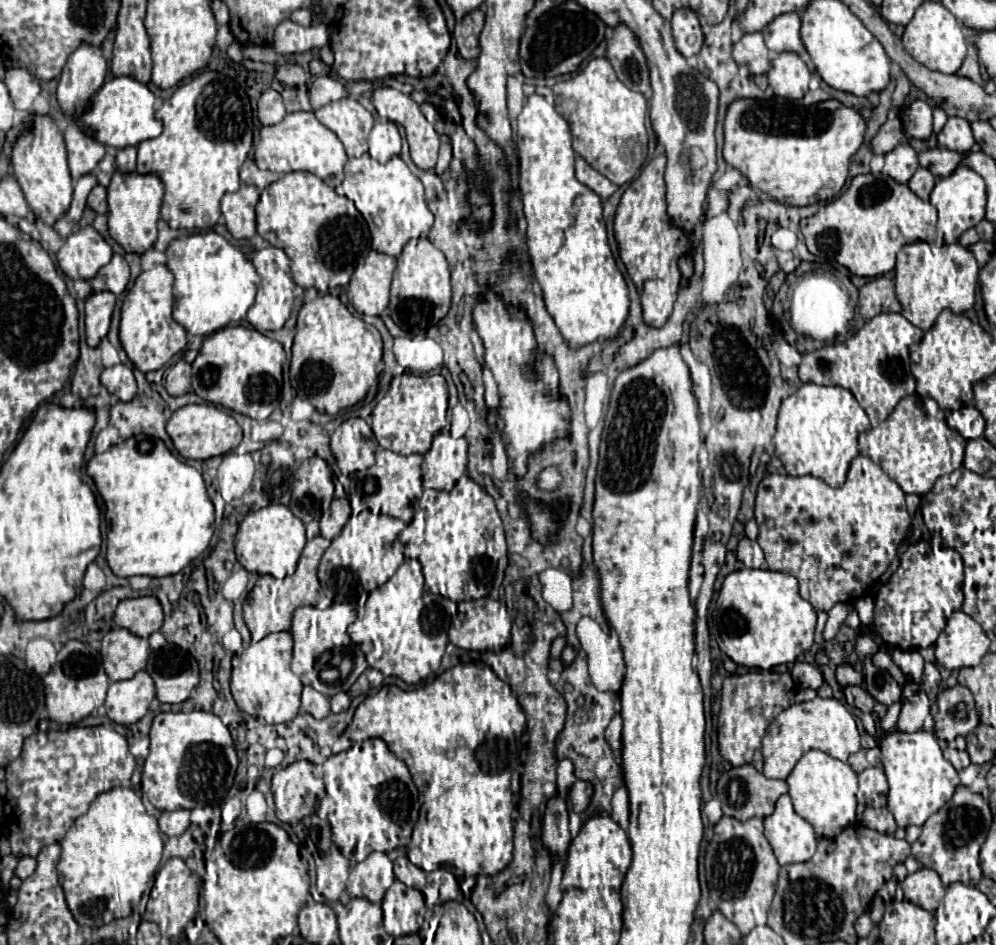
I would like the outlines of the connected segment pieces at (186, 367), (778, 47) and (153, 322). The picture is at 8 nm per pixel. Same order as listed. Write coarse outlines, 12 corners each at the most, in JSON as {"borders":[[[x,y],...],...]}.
{"borders":[[[186,360],[166,368],[164,388],[170,396],[190,392]],[[776,16],[764,30],[772,52],[802,52],[800,16]],[[156,264],[122,304],[120,342],[144,374],[186,348],[172,272]]]}

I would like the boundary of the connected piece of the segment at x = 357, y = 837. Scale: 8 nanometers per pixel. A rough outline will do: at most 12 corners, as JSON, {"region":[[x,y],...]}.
{"region":[[384,740],[322,766],[316,814],[350,864],[406,846],[420,810]]}

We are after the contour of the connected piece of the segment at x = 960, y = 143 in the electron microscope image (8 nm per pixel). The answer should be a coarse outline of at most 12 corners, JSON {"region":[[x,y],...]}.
{"region":[[950,116],[938,144],[956,150],[974,146],[970,122]]}

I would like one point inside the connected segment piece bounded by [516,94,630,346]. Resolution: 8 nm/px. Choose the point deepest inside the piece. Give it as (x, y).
(585, 293)

